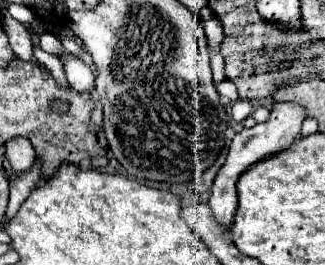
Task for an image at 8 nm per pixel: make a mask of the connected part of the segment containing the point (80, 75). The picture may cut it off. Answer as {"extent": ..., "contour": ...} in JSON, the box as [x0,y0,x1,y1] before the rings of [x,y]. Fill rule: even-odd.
{"extent":[57,53,95,91],"contour":[[[59,53],[57,57],[59,57],[59,61],[65,69],[67,81],[73,89],[77,89],[77,91],[91,91],[93,89],[95,73],[89,65],[85,65],[77,55],[71,55],[71,53]]]}

